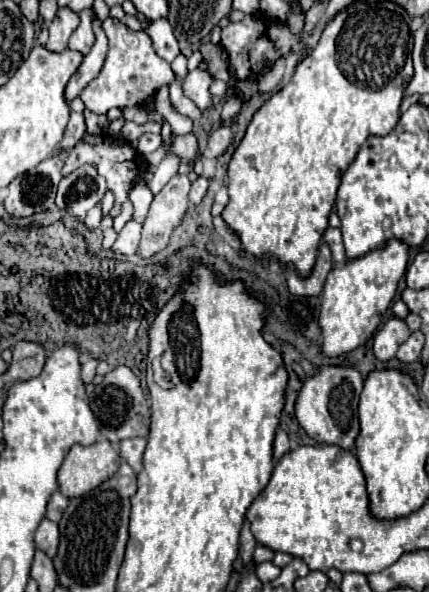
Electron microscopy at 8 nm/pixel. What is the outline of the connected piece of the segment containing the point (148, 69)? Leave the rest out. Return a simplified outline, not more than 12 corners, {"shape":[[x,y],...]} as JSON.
{"shape":[[104,19],[110,49],[86,109],[142,107],[174,83],[144,31]]}

